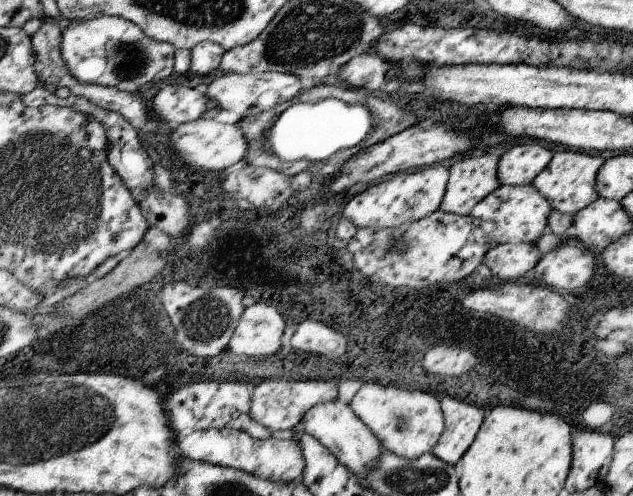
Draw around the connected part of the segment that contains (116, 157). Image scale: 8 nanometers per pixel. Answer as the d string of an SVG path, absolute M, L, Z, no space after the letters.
M36 86L32 92L28 92L26 96L22 96L22 102L30 108L40 108L42 104L44 106L60 106L60 108L70 108L74 112L80 112L84 116L92 116L96 122L102 124L104 132L106 132L106 140L108 140L108 164L112 166L114 172L118 172L118 176L122 178L122 182L128 186L128 190L132 188L140 188L142 192L152 188L154 182L152 182L152 162L148 158L148 154L142 150L140 142L138 142L138 136L136 136L136 128L132 128L128 124L128 120L116 112L110 112L110 110L104 110L100 106L92 106L90 100L86 98L78 98L78 96L68 96L66 100L62 98L56 98L52 92L44 90L44 86Z

